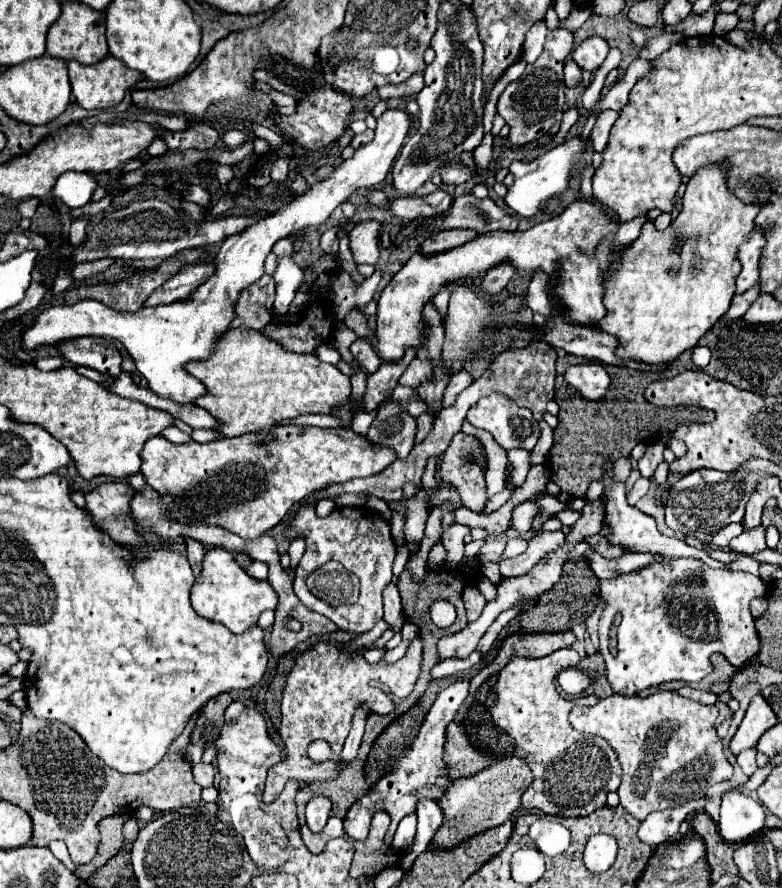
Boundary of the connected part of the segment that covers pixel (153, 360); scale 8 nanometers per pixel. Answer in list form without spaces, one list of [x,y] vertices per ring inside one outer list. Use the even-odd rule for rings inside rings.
[[[388,109],[384,115],[380,115],[374,141],[356,149],[354,157],[346,159],[342,167],[334,169],[334,173],[328,179],[308,187],[304,195],[282,205],[274,215],[260,219],[258,223],[250,225],[238,235],[228,237],[222,243],[220,253],[216,255],[216,273],[208,277],[208,281],[204,281],[188,297],[174,301],[170,305],[144,307],[134,313],[120,313],[106,307],[100,301],[90,299],[80,301],[76,305],[52,305],[44,309],[36,317],[36,321],[26,329],[26,333],[22,335],[22,349],[32,351],[36,347],[56,345],[76,337],[112,337],[122,341],[122,345],[134,359],[136,369],[148,379],[148,387],[158,397],[182,405],[194,403],[196,399],[206,395],[206,385],[200,379],[192,377],[186,371],[186,365],[190,361],[204,361],[218,349],[218,341],[230,329],[236,317],[236,297],[240,297],[240,293],[248,285],[262,277],[264,261],[272,251],[274,243],[282,237],[292,235],[294,231],[322,225],[330,217],[330,213],[340,203],[344,203],[356,189],[370,189],[380,185],[386,179],[394,159],[398,157],[404,145],[408,125],[408,115],[400,109]]]

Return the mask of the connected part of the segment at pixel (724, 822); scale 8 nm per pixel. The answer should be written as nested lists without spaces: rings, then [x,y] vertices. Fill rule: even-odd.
[[[732,791],[722,795],[720,807],[720,835],[726,843],[742,843],[764,829],[764,807],[746,793]]]

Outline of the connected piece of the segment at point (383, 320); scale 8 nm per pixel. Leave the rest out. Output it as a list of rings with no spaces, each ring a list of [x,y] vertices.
[[[588,201],[572,203],[562,215],[538,223],[528,231],[494,231],[478,235],[476,239],[450,249],[446,253],[424,257],[412,255],[410,261],[392,277],[378,299],[378,331],[376,331],[376,353],[382,361],[396,363],[404,357],[406,347],[418,347],[422,343],[422,307],[430,301],[432,295],[438,293],[440,285],[454,283],[458,279],[474,279],[484,275],[492,265],[510,259],[520,275],[534,273],[536,269],[546,271],[552,277],[552,267],[556,263],[562,265],[562,273],[558,275],[556,289],[550,293],[560,305],[564,305],[570,323],[576,325],[592,325],[606,315],[602,305],[602,279],[608,273],[610,253],[614,249],[628,247],[644,225],[646,217],[636,217],[628,223],[610,221],[600,209],[596,209]]]

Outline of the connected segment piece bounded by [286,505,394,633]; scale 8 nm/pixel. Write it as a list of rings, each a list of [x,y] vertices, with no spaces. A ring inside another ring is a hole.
[[[302,505],[298,509],[296,519],[290,521],[288,525],[286,531],[288,537],[292,537],[292,527],[296,529],[296,533],[306,537],[306,553],[298,563],[296,579],[294,579],[294,593],[298,595],[298,599],[306,605],[306,609],[312,609],[314,613],[328,617],[342,631],[348,633],[370,631],[376,625],[376,621],[382,619],[382,589],[392,581],[394,539],[390,535],[390,523],[382,515],[366,507],[336,507],[328,517],[318,519],[314,513],[314,505]],[[326,561],[340,561],[346,569],[352,569],[352,573],[358,575],[360,597],[356,603],[332,607],[328,603],[322,603],[312,593],[308,593],[308,587],[304,583],[306,575],[322,567]]]

